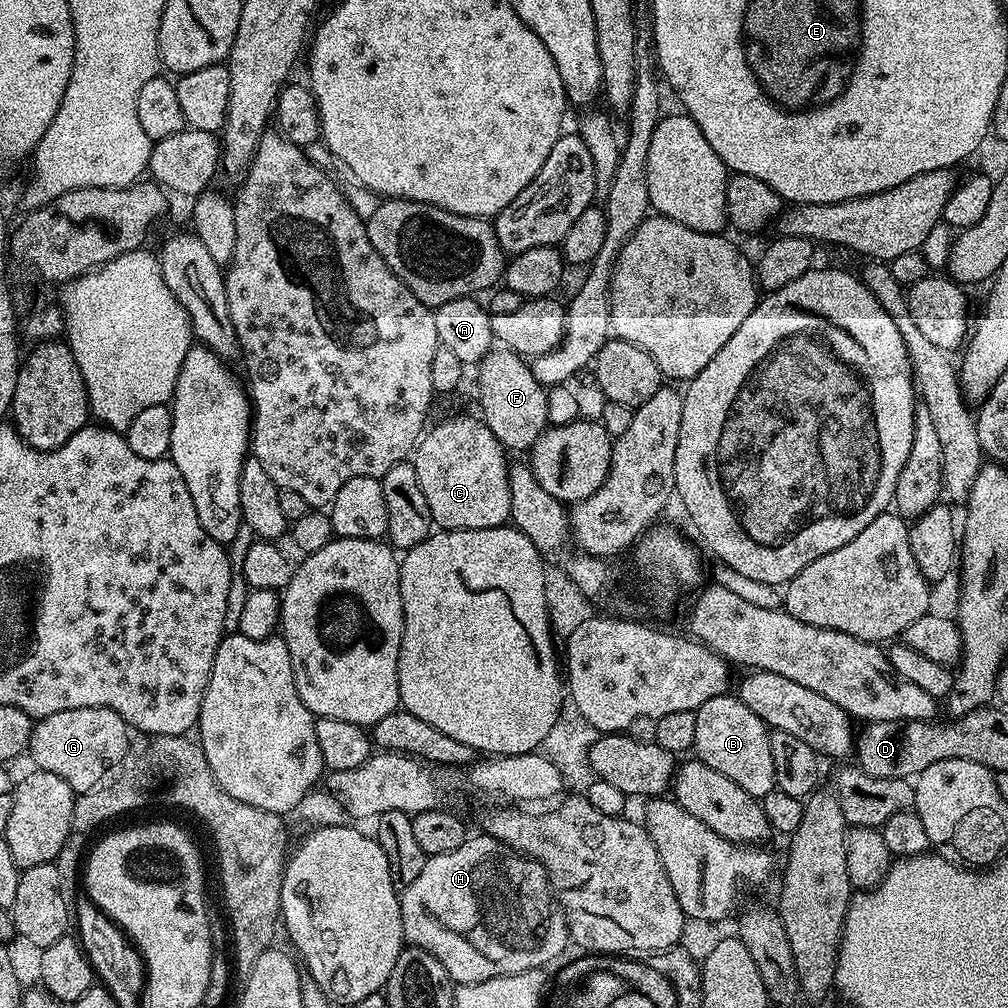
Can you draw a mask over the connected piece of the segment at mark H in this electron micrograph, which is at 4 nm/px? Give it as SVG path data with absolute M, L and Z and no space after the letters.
M487 834L469 835L468 839L458 846L458 850L450 850L450 854L438 854L425 859L422 866L422 874L410 882L400 892L400 909L402 910L402 930L404 931L405 941L411 947L421 948L430 953L447 970L448 976L457 985L477 984L486 982L490 978L499 976L513 976L519 972L525 972L531 968L544 968L548 966L551 960L556 960L564 952L564 947L569 947L570 937L568 934L568 923L564 917L564 909L556 903L551 884L548 883L548 872L536 860L530 860L521 852L514 851L510 846L498 842L492 836Z

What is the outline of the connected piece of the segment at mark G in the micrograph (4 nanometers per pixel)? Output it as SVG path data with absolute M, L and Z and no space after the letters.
M109 708L62 710L62 714L39 717L32 725L27 755L41 772L58 774L79 794L95 786L126 754L130 743L130 729L124 719Z

